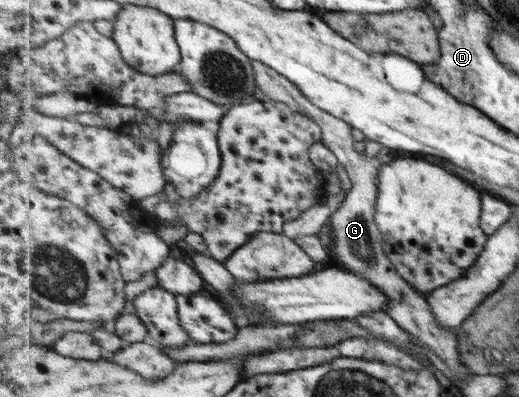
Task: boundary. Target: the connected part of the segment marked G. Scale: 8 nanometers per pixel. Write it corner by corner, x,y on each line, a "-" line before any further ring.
252,60
256,71
257,85
267,98
283,102
308,115
323,127
324,140
322,144
328,147
343,164
351,182
352,187
347,192
345,199
340,203
337,210
330,216
330,234
334,241
328,245
333,248
338,266
348,269
354,274
369,278
373,285
382,289
389,296
388,314
396,320
404,331
420,339
430,351
438,354
438,357
446,363
450,371
456,373
458,379
470,377
470,368
460,360
458,350
458,329
444,326
435,315
431,304
427,301
425,294
418,291
410,284
394,266
394,263
384,252
384,237
375,221
376,203
378,198
378,175
386,160
364,157
363,153
354,150
353,126
345,120
330,114
327,110
316,106
291,80
280,74
277,70
270,68
267,64

